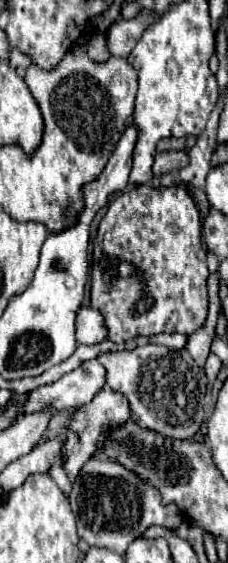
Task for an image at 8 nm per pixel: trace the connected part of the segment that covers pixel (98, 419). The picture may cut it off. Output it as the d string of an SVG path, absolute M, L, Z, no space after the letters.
M102 387L102 391L98 391L98 395L84 407L76 409L76 413L70 417L70 425L66 429L64 435L64 443L62 443L62 455L64 455L64 471L68 475L70 481L74 481L78 477L78 471L84 467L84 463L98 453L98 441L100 435L114 429L114 427L122 427L128 421L132 421L132 411L130 411L130 403L124 395L118 395L118 391L110 391L110 387Z

